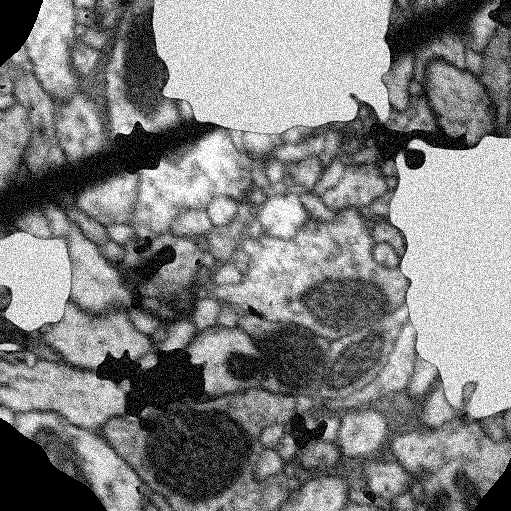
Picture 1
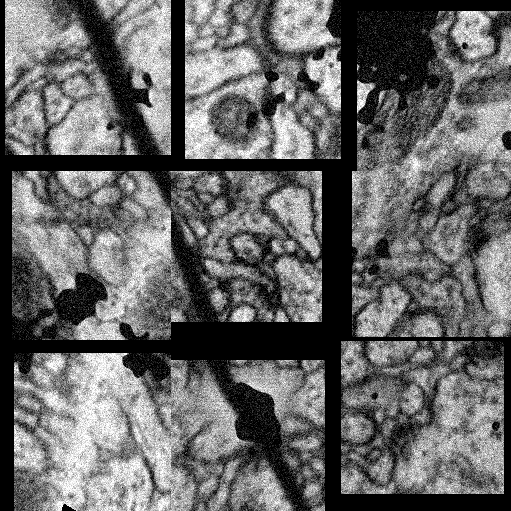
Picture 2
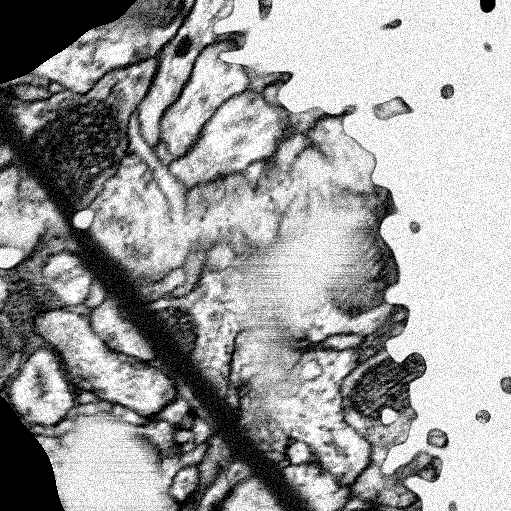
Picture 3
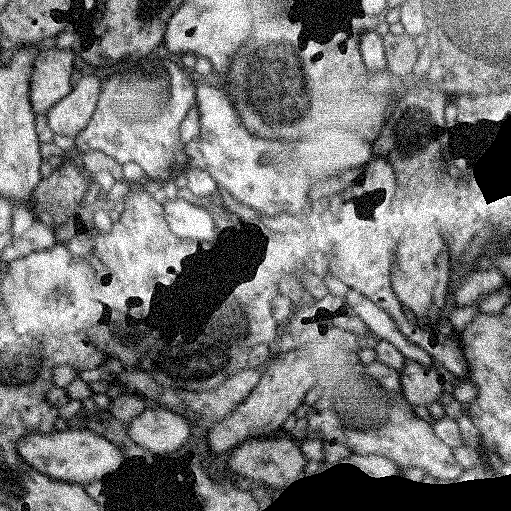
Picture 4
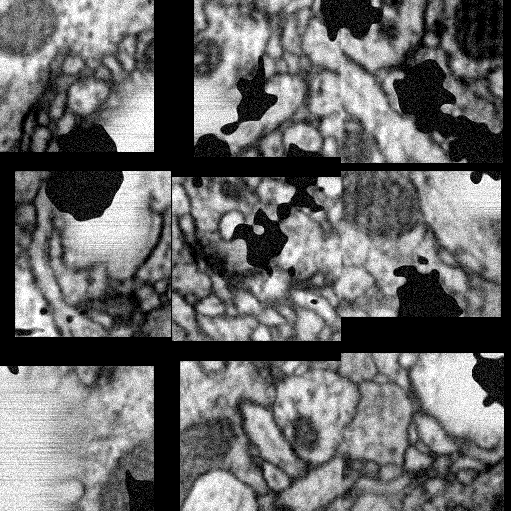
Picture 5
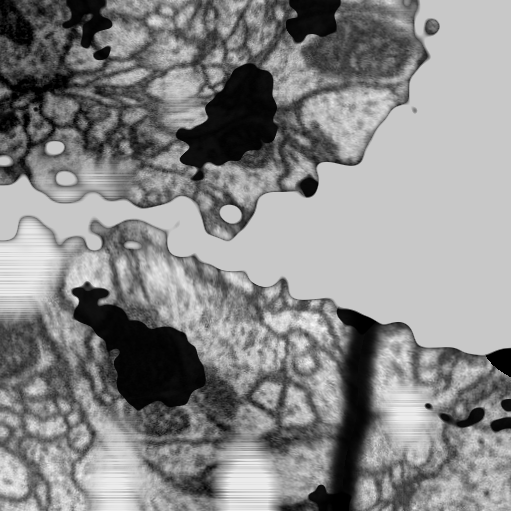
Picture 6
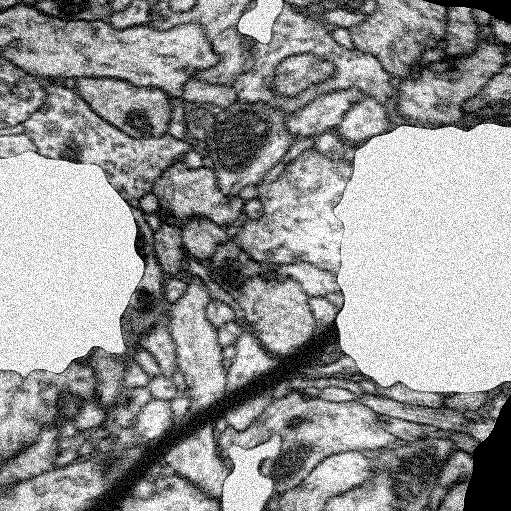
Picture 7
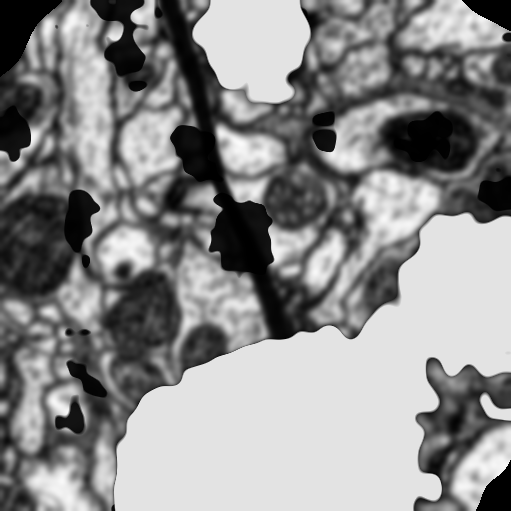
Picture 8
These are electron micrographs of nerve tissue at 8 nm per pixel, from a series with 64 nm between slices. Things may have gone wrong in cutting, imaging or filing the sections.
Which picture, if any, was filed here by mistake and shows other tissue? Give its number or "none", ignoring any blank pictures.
7

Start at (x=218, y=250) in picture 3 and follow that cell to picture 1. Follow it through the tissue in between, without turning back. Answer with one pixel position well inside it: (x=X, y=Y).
(x=228, y=274)

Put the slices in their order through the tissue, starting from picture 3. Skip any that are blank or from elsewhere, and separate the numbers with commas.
3, 4, 1, 8, 6, 2, 5

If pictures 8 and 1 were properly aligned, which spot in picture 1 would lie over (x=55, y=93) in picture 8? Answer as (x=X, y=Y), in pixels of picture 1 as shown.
(x=45, y=421)

